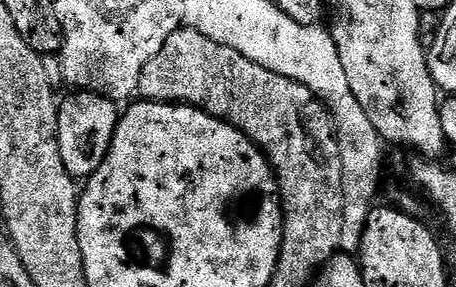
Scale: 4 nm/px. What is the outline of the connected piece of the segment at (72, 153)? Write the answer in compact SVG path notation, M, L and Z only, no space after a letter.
M75 91L70 95L72 97L59 101L57 143L61 147L61 160L68 173L76 179L86 179L97 171L97 167L101 167L111 146L121 109L116 102L96 93Z

